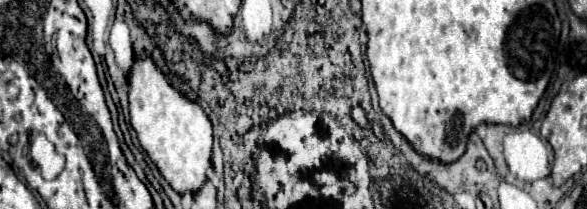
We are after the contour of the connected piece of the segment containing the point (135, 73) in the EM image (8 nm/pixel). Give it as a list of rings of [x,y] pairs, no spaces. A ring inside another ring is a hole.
[[[137,55],[129,77],[129,109],[131,125],[141,147],[159,167],[167,183],[177,193],[197,191],[207,179],[213,143],[213,125],[203,107],[177,91],[149,55]]]

